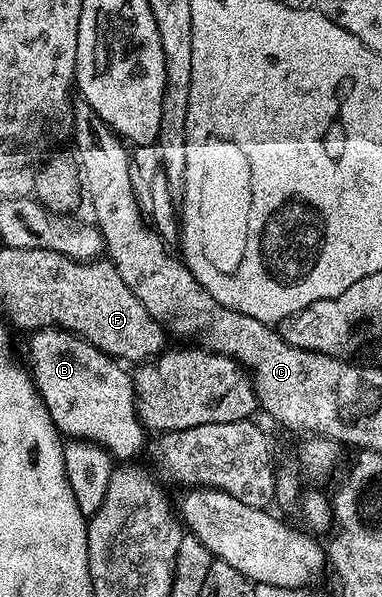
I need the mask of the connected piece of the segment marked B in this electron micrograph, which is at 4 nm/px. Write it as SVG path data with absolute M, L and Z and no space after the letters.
M42 329L32 332L28 339L27 370L62 436L95 443L105 448L114 460L133 461L145 443L147 431L137 415L132 374L125 372L126 368L112 355L92 347L72 331Z

